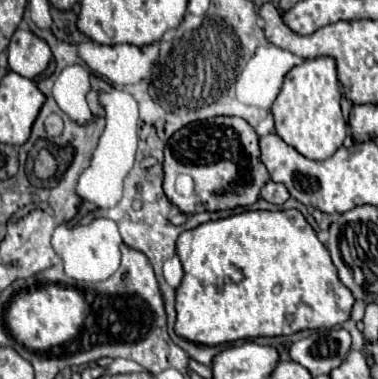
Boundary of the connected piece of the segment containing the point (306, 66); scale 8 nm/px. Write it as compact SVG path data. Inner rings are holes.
M305 59L285 75L283 89L271 111L275 115L275 133L309 159L331 157L347 137L347 125L341 113L341 85L337 79L335 59Z

